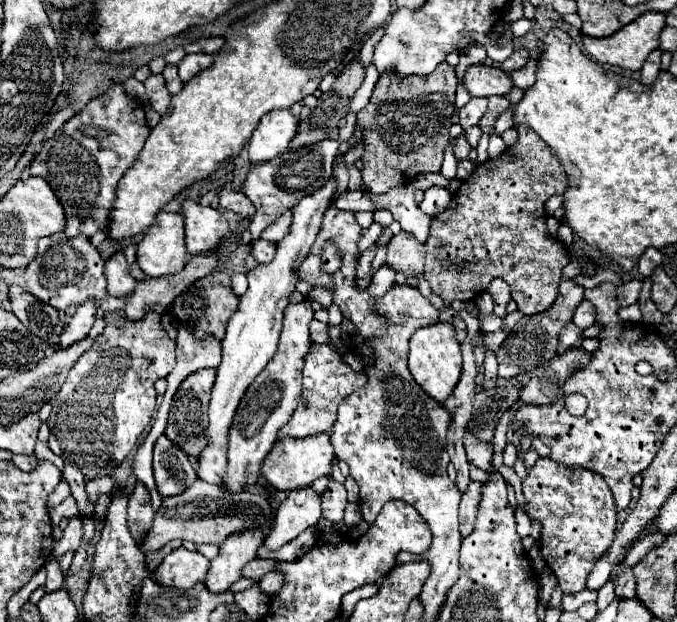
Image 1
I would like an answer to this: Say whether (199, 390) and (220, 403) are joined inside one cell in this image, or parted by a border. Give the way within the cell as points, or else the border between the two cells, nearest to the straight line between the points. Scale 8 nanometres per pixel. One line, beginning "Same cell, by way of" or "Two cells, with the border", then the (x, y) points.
Two cells, with the border (197, 460), (200, 458), (202, 451), (205, 451), (207, 447), (208, 411), (217, 369)

